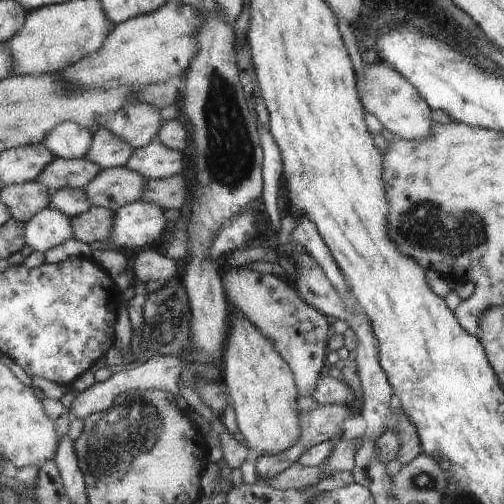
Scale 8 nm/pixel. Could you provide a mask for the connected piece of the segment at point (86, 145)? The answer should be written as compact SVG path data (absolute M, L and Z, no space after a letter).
M69 121L56 128L42 144L54 151L56 157L82 159L89 156L94 138L90 128Z

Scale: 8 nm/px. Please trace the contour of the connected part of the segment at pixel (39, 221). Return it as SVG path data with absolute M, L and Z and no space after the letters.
M48 208L42 210L34 219L25 226L25 238L27 244L33 250L42 253L74 239L72 217L68 217L57 209Z

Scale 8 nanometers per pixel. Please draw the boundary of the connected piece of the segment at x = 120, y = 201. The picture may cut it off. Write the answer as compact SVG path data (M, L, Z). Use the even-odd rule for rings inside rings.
M109 167L102 169L99 176L84 190L93 207L105 207L116 212L125 205L141 202L146 196L147 186L148 179L138 171L129 167Z

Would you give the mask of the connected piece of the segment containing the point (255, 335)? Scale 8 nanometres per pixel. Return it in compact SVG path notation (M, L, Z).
M232 306L231 338L227 342L225 365L223 368L223 386L233 399L239 419L240 433L247 442L246 448L254 448L260 455L276 454L290 449L300 438L300 413L297 410L298 392L295 386L294 374L286 360L275 348L275 343L264 335L254 323L250 322L240 310Z

